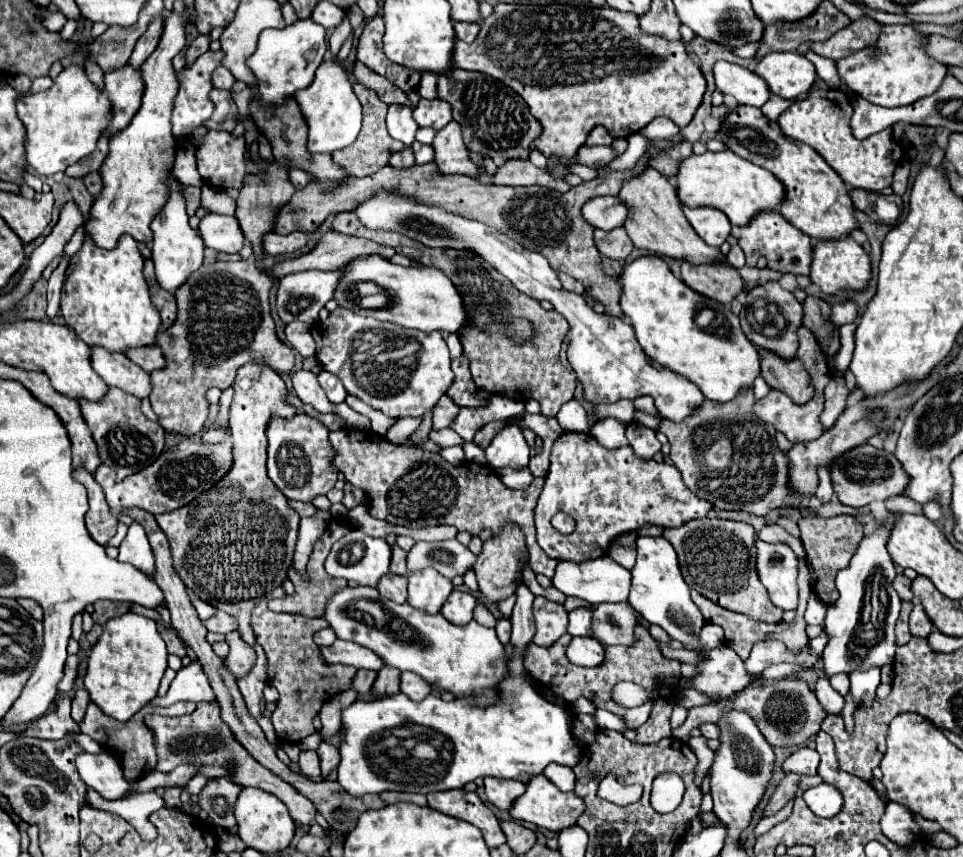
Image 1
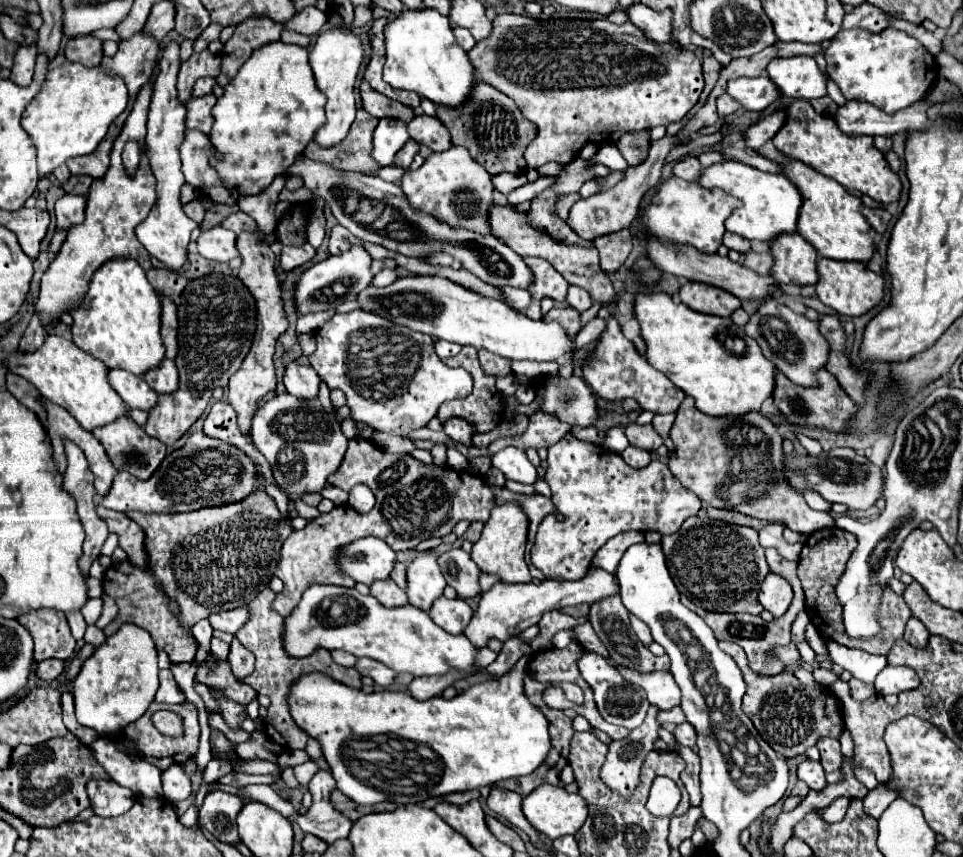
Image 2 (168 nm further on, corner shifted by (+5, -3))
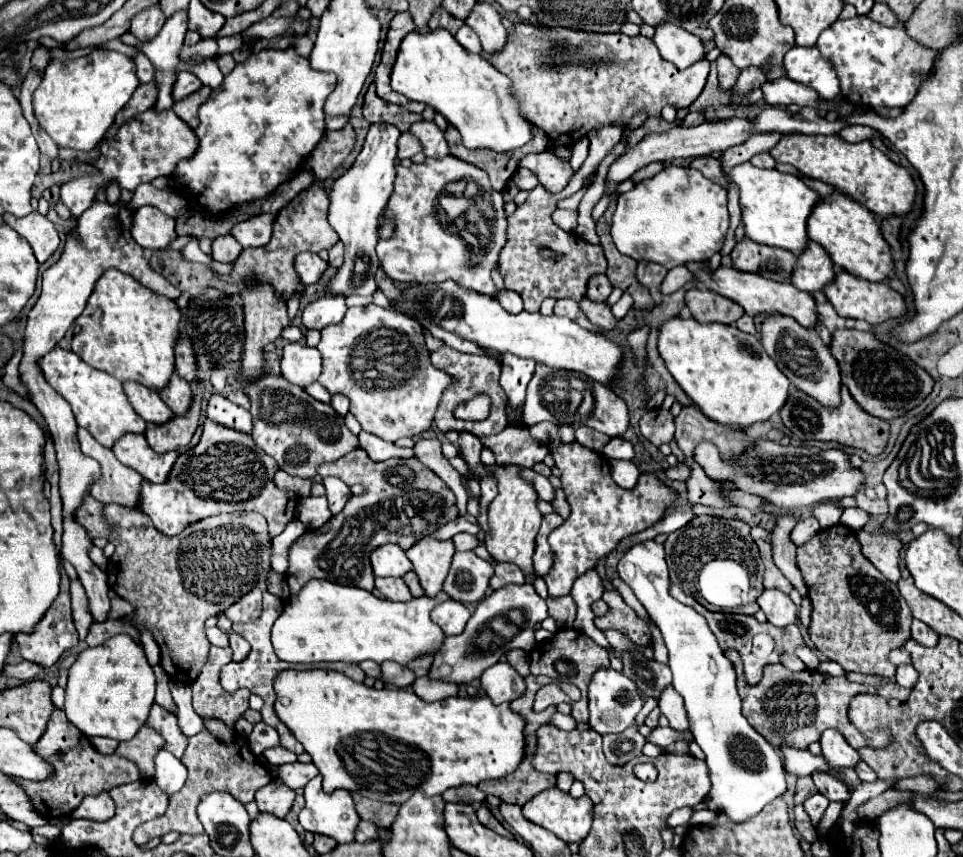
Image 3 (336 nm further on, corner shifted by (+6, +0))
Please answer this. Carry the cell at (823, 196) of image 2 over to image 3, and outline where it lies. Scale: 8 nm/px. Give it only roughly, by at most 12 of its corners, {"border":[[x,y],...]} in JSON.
{"border":[[832,193],[808,235],[840,269],[870,283],[894,273],[866,207]]}

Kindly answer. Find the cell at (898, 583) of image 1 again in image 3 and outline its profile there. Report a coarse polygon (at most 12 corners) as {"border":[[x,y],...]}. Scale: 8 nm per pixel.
{"border":[[858,531],[864,557],[896,583],[900,551],[896,535]]}

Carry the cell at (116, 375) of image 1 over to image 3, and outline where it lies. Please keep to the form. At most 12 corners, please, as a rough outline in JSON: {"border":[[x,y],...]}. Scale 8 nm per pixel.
{"border":[[124,383],[136,413],[148,423],[172,419],[160,395],[138,383]]}

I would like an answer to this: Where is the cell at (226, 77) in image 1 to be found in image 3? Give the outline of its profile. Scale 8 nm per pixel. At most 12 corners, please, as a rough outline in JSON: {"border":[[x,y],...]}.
{"border":[[178,73],[172,97],[174,101],[188,97],[202,83],[196,75]]}

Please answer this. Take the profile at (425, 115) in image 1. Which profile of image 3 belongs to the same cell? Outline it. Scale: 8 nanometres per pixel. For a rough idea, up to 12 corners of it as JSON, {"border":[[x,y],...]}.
{"border":[[420,121],[410,131],[426,157],[444,159],[448,143],[436,123]]}

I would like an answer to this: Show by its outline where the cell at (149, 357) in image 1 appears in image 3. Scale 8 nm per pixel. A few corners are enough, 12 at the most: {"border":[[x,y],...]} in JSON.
{"border":[[176,373],[158,393],[176,413],[186,415],[192,387]]}

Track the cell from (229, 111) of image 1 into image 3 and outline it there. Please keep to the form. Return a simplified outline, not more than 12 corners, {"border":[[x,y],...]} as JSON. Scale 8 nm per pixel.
{"border":[[210,87],[176,101],[172,111],[192,129],[198,125],[198,107],[208,99]]}

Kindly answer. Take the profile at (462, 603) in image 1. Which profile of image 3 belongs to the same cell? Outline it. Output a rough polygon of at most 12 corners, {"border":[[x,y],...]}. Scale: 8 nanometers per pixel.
{"border":[[456,601],[432,609],[444,635],[460,635],[470,611]]}

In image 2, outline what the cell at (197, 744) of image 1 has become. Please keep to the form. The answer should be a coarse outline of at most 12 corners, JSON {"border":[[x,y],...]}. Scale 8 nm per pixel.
{"border":[[155,712],[151,722],[161,734],[185,734],[183,720],[175,712]]}

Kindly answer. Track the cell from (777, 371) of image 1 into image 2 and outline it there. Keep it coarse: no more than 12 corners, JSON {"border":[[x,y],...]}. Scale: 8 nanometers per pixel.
{"border":[[827,370],[819,386],[775,374],[775,406],[793,424],[837,432],[857,408]]}

